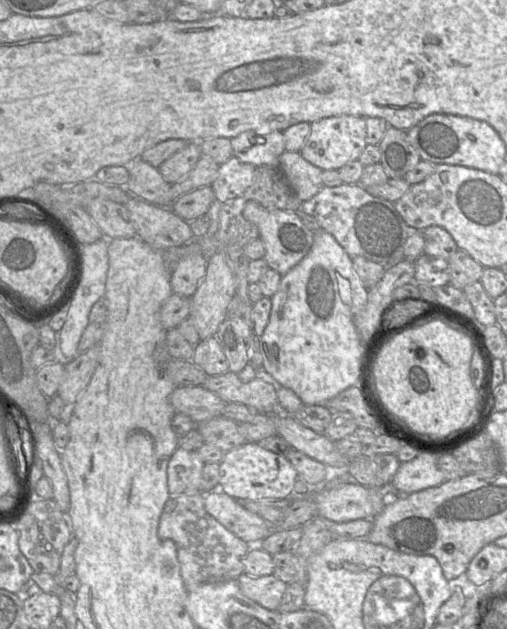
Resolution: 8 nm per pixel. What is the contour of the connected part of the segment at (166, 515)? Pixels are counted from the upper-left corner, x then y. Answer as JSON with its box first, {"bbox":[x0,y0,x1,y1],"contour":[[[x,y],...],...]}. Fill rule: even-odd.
{"bbox":[158,490,250,590],"contour":[[[197,490],[170,495],[160,517],[158,537],[175,542],[181,577],[187,590],[207,582],[237,579],[244,573],[244,559],[250,550],[249,544],[206,512],[204,494]]]}

